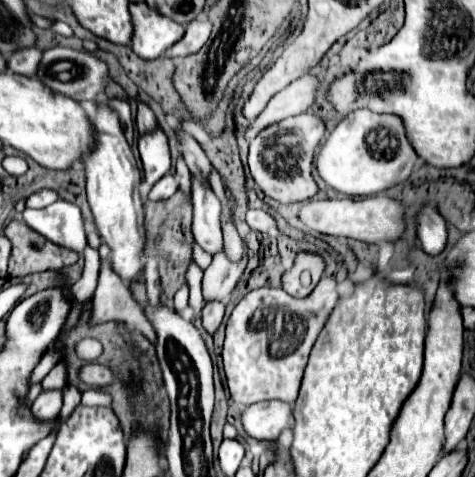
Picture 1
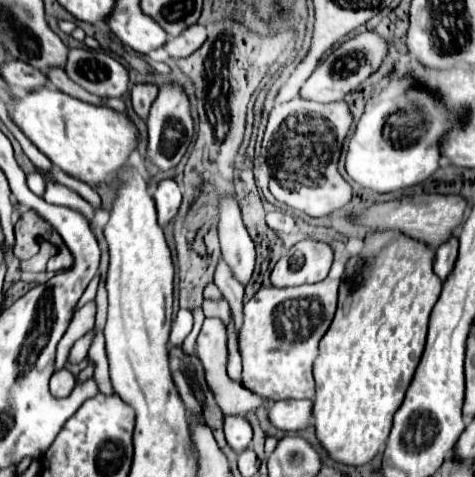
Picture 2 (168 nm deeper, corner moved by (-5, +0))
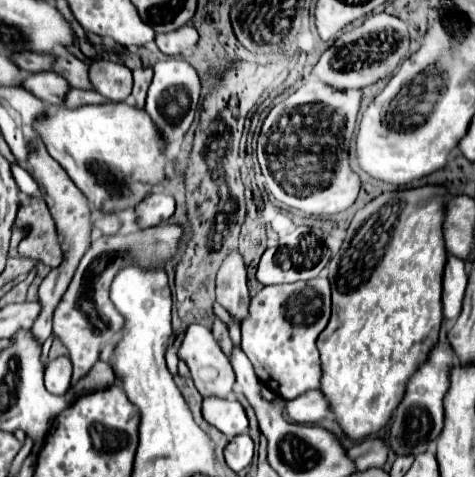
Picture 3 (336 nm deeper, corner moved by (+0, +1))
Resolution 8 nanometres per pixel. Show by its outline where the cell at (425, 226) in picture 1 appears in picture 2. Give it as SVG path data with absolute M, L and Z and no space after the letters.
M452 236L436 250L436 256L434 256L434 272L442 280L446 280L446 276L450 274L450 268L454 266L456 256L458 256L458 238Z

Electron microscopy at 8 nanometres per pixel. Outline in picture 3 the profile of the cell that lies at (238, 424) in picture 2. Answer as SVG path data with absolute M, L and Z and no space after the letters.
M211 395L203 399L201 411L203 411L203 419L209 425L215 425L229 439L233 439L235 435L247 433L249 421L247 421L245 409L237 399L223 399L223 397Z

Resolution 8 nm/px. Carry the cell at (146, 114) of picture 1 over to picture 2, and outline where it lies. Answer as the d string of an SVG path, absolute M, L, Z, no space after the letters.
M136 84L136 86L132 86L130 94L132 94L134 112L136 112L142 120L146 120L152 102L154 102L156 96L158 96L158 88L152 86L152 84Z

